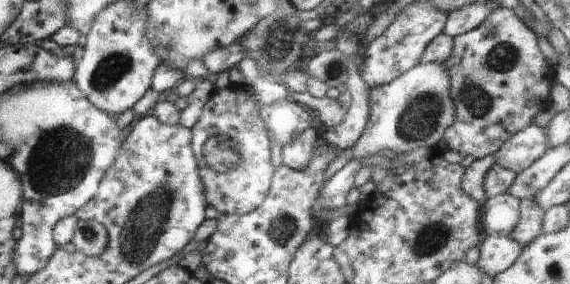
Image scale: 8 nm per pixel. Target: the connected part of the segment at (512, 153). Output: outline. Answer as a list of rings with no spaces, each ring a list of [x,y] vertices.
[[[535,123],[517,131],[495,153],[496,164],[515,174],[522,173],[548,149],[547,128]]]

